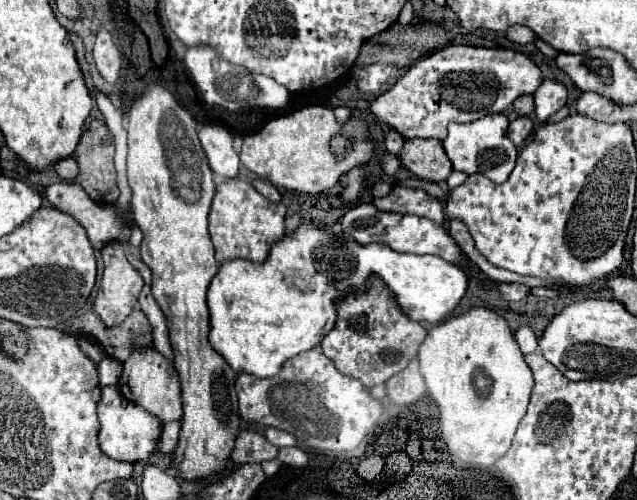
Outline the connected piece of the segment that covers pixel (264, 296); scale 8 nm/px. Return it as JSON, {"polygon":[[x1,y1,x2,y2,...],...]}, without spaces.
{"polygon":[[300,225,300,229,292,237,286,235,272,247,268,261,252,263,244,259,234,259,220,265,220,271,208,287,210,345,226,359,234,373,250,373,260,379,276,377,286,361,320,345,320,341,334,327,336,321,332,301,344,297,348,291,362,291,364,281,372,273,382,277,388,289,396,295,396,301,404,309,404,313,408,313,416,321,428,321,432,325,450,315,468,289,468,275,458,265,438,255,396,253,380,243,356,245,354,241,348,241,348,237,336,237,330,231]]}

